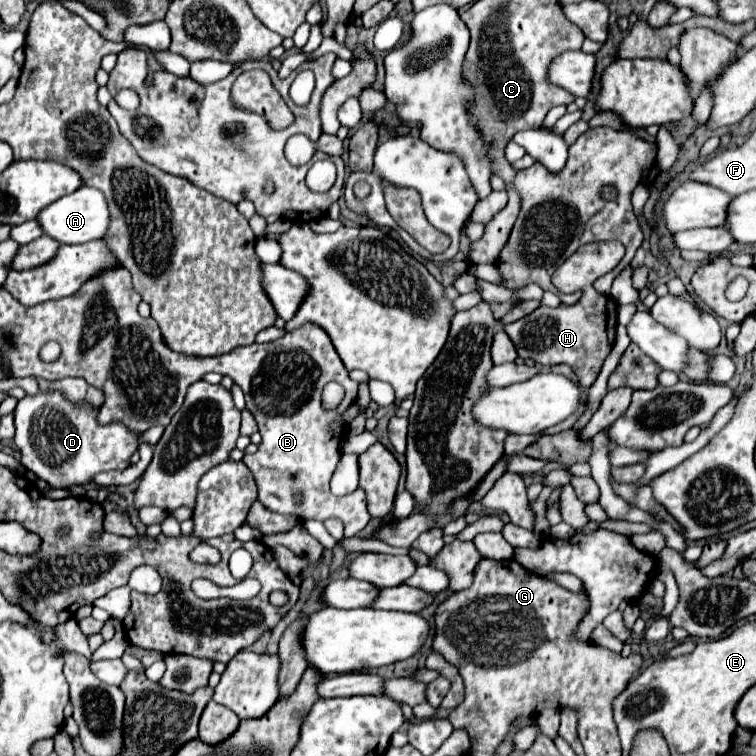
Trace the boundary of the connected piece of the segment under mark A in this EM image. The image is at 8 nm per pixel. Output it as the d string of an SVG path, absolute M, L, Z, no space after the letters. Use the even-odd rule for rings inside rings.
M82 186L76 192L62 196L60 200L56 200L54 204L46 206L38 218L36 218L44 232L48 236L52 236L54 240L58 240L60 244L84 244L90 240L98 240L104 238L108 232L108 224L110 224L110 212L108 212L108 204L104 200L104 194L96 188L90 186Z

